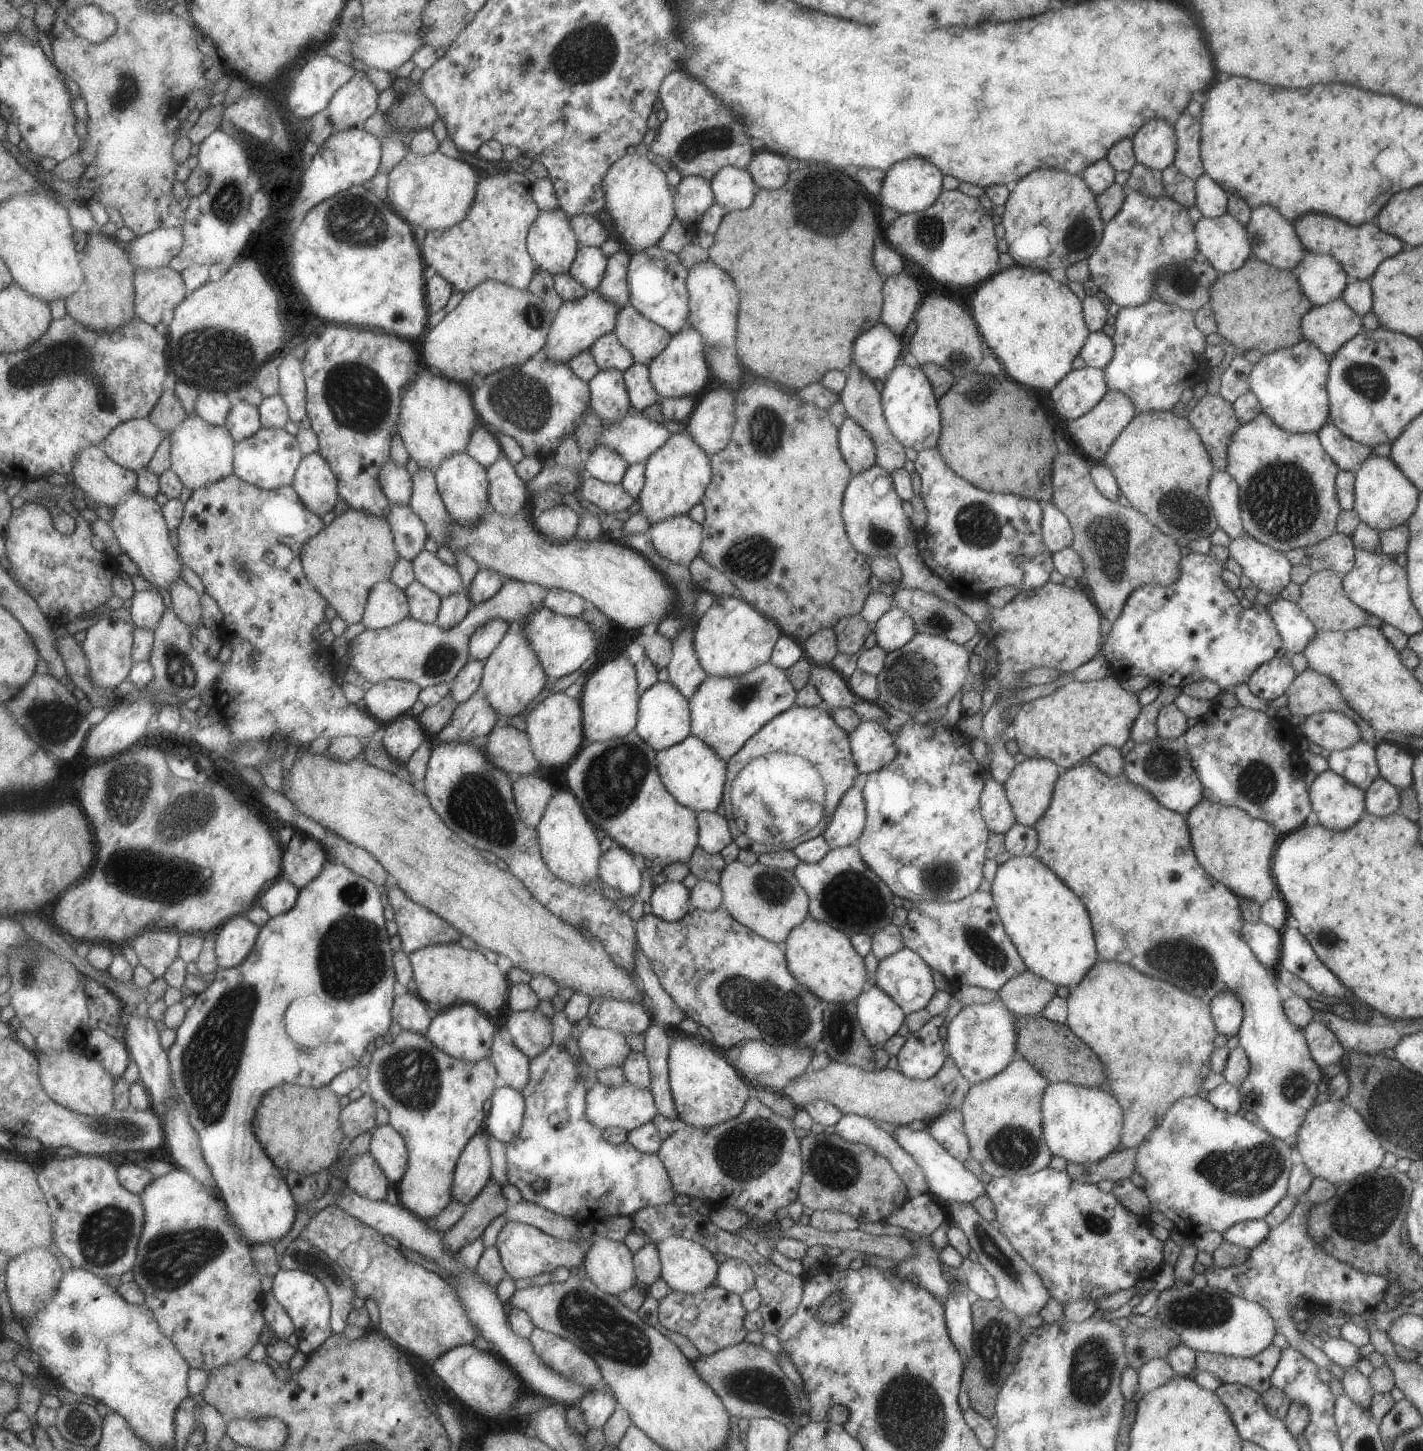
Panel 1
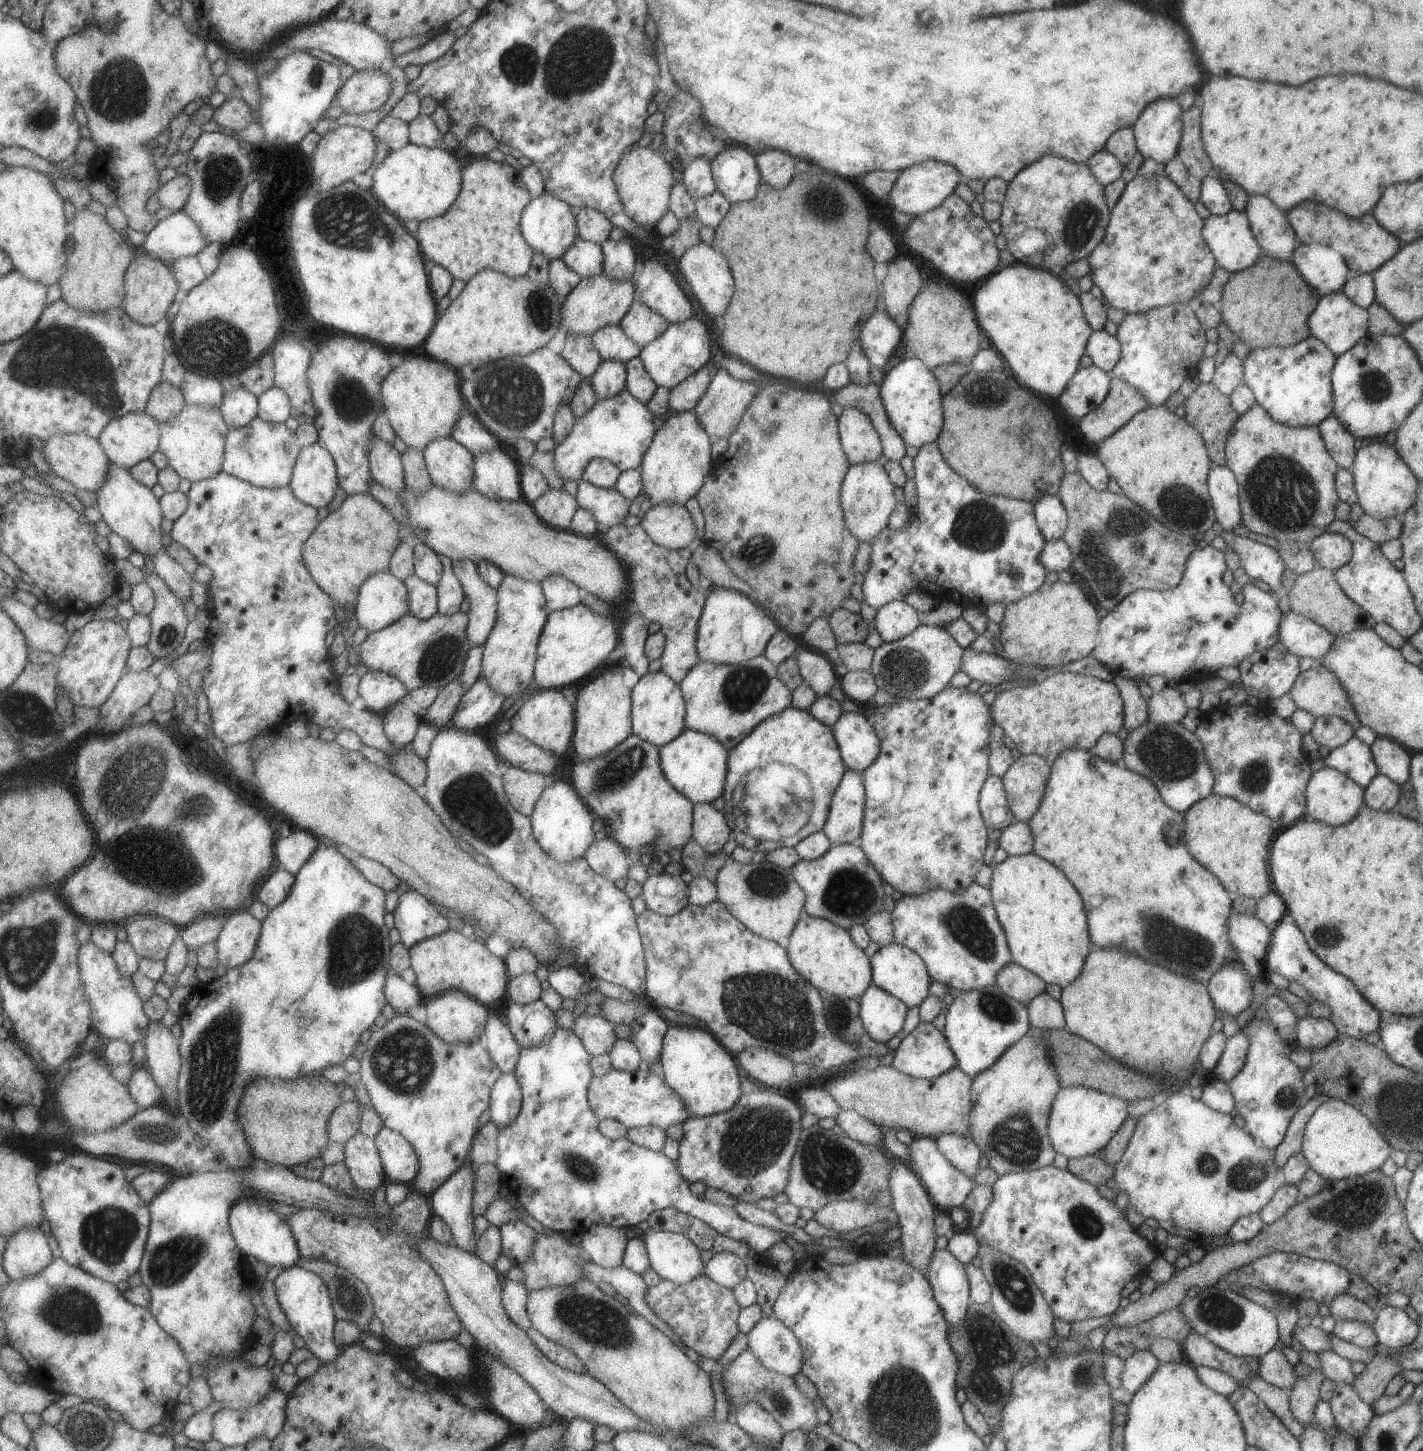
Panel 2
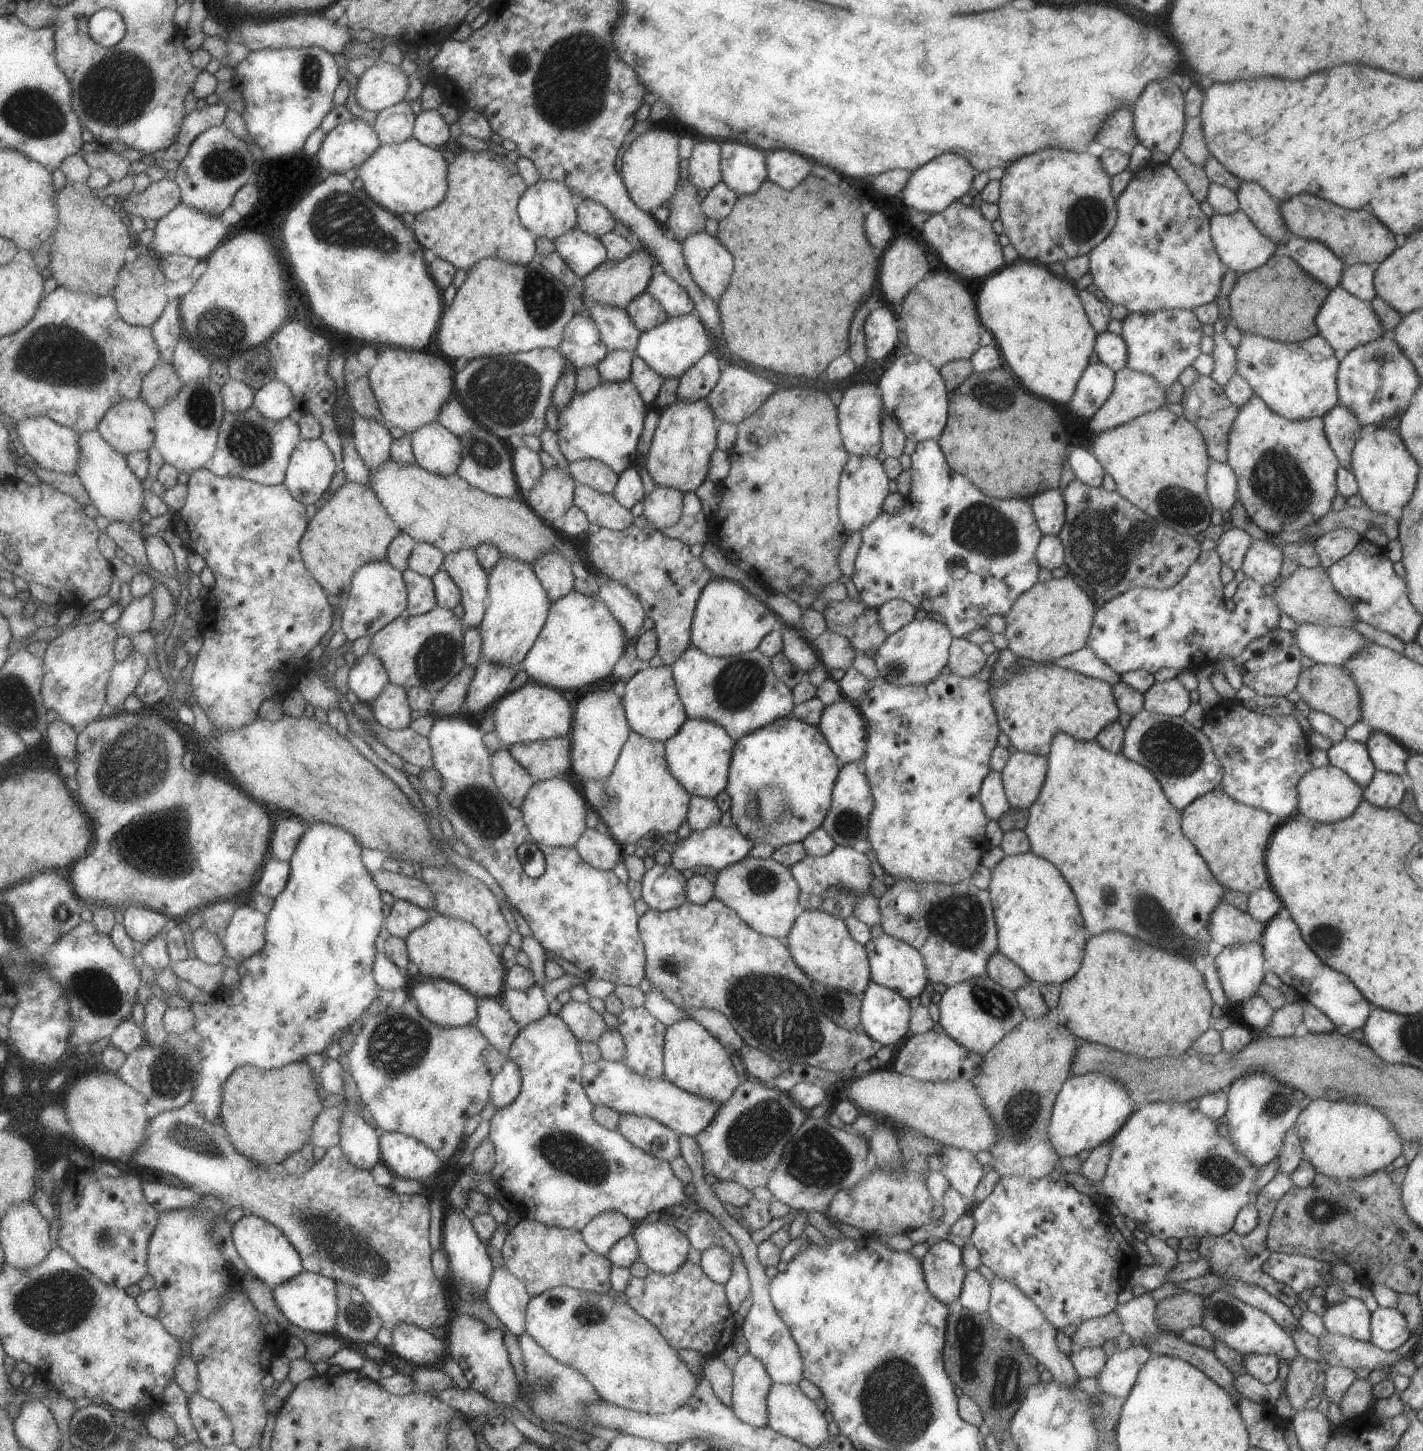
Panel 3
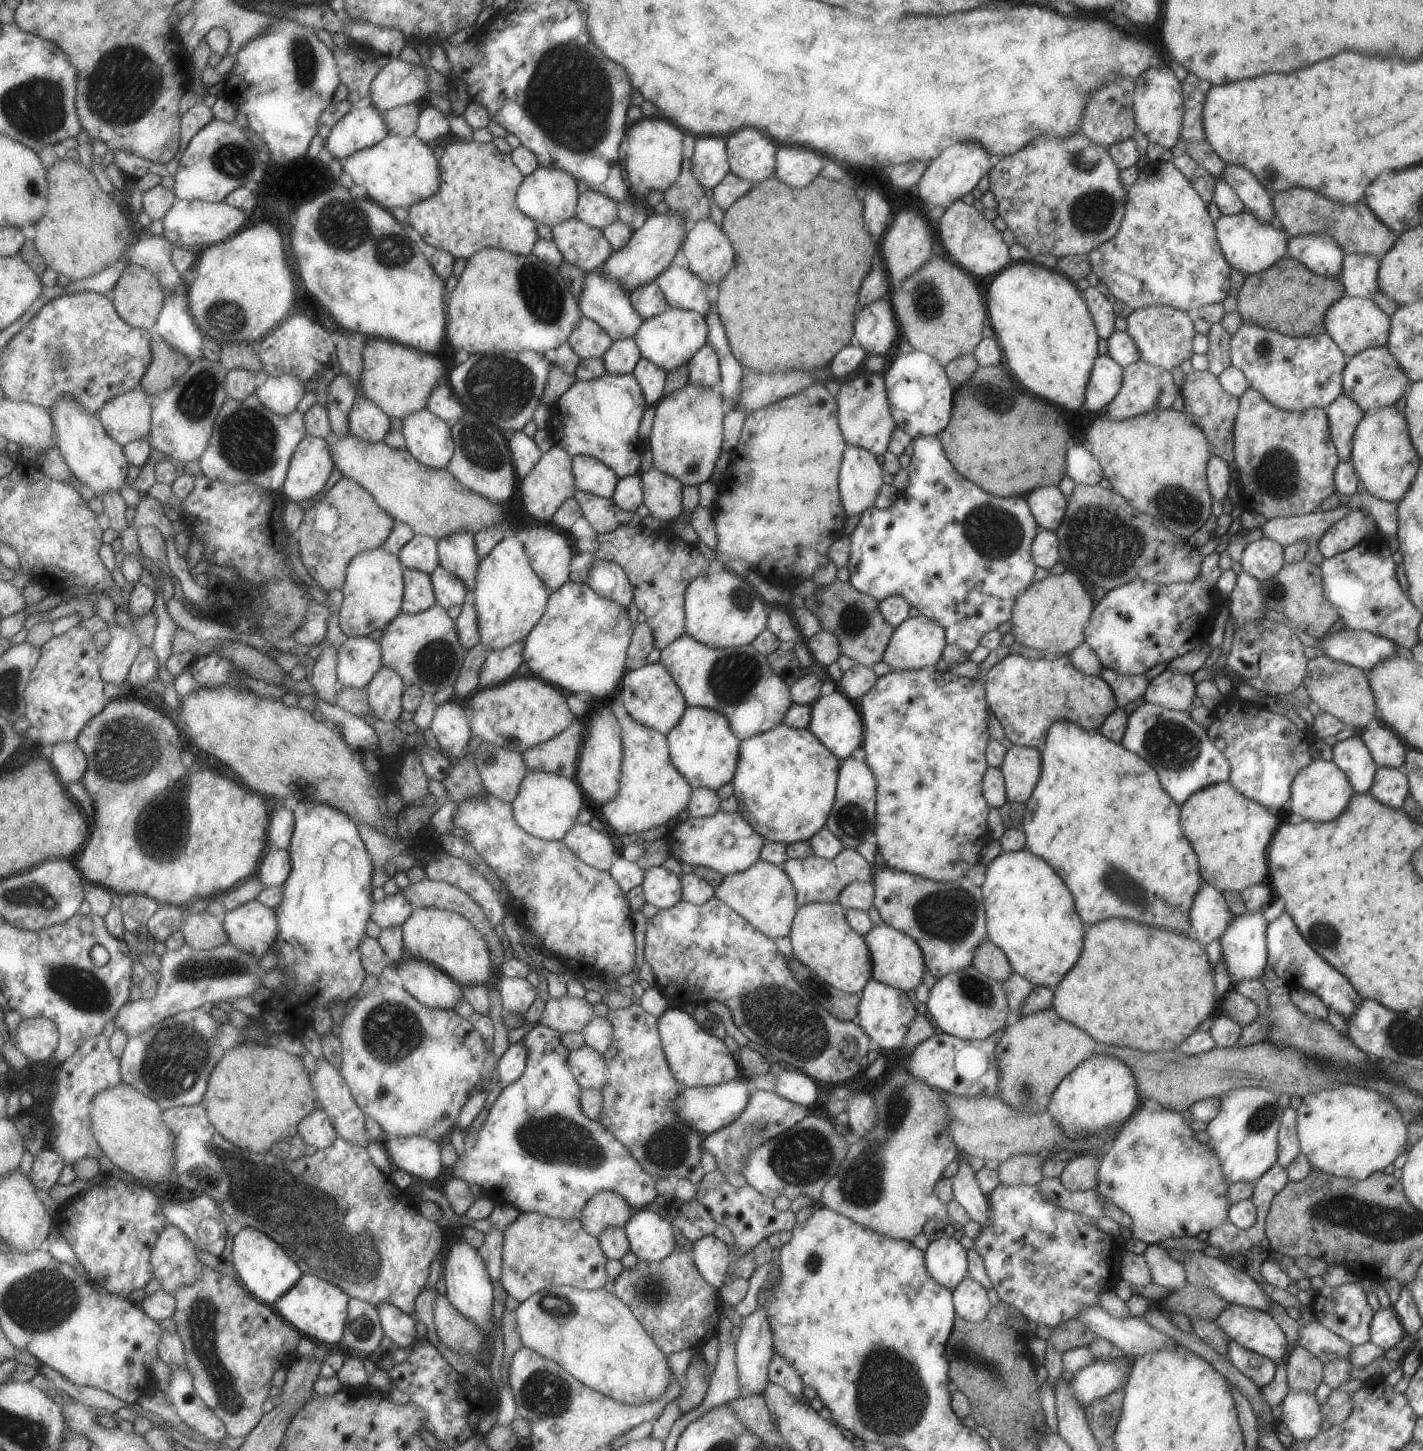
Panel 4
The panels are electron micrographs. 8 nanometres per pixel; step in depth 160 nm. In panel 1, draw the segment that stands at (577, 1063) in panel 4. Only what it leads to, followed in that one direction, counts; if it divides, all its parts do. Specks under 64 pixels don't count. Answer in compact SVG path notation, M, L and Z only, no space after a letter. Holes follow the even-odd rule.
M595 1082L587 1091L585 1105L585 1118L601 1131L618 1127L629 1133L647 1122L652 1122L653 1116L657 1116L651 1092L647 1088L632 1086L629 1082L615 1087L602 1086Z

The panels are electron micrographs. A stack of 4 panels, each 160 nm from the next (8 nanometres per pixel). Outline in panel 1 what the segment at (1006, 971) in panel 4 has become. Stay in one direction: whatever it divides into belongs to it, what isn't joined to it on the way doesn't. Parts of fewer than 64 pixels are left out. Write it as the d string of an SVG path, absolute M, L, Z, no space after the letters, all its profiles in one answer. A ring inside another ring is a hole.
M1031 971L1010 978L997 994L1004 1007L1014 1015L1039 1015L1055 997L1056 986Z

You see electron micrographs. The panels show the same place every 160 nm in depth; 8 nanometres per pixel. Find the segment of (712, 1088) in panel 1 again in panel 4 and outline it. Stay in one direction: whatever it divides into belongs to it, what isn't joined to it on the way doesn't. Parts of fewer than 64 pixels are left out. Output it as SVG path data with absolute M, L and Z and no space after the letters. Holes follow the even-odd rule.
M667 1008L658 1016L657 1024L667 1066L681 1088L720 1085L742 1075L735 1056L727 1051L721 1039L701 1030L694 1014Z

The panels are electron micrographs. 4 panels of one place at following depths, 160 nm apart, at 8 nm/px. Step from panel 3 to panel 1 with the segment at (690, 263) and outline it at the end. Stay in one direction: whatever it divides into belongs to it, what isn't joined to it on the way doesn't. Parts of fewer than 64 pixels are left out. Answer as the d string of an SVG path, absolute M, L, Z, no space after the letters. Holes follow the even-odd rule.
M707 260L692 266L686 276L688 290L688 323L703 338L704 357L713 378L723 387L739 387L738 354L735 346L738 290L732 278L723 272L713 261Z

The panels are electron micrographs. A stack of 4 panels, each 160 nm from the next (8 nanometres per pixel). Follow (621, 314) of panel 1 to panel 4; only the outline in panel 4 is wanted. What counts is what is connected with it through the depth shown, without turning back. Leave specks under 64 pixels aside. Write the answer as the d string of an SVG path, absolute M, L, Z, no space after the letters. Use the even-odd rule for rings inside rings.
M651 281L629 292L629 302L642 320L665 312L670 306L655 282Z

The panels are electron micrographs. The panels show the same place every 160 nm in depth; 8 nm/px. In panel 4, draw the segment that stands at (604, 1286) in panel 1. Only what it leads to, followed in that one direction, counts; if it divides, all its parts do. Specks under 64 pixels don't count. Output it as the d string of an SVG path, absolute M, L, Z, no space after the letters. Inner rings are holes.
M601 1191L581 1209L578 1221L587 1234L597 1239L607 1227L623 1228L632 1211L618 1194Z

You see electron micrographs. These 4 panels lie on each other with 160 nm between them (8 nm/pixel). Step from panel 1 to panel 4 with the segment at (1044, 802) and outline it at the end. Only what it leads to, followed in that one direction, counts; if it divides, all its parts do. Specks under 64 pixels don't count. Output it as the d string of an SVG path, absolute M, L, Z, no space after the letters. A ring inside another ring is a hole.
M1011 745L1000 766L1006 801L1025 803L1041 774L1041 755L1037 749Z

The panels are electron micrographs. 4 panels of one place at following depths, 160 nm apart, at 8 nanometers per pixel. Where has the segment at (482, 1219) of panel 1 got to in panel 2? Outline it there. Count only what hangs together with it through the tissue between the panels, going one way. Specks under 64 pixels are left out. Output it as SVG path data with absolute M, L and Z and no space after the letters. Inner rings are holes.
M496 1164L478 1165L476 1168L476 1192L474 1193L474 1214L485 1216L486 1210L499 1199L503 1183L501 1170Z

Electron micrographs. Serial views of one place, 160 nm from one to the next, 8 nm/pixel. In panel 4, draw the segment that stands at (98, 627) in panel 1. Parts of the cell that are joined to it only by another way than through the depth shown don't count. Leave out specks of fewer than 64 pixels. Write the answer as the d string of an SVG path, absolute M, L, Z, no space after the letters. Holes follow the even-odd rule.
M77 625L42 645L40 662L34 668L28 689L28 720L40 732L39 742L46 751L54 744L76 741L87 723L109 706L105 696L105 681L100 674L104 661L96 645L96 636Z

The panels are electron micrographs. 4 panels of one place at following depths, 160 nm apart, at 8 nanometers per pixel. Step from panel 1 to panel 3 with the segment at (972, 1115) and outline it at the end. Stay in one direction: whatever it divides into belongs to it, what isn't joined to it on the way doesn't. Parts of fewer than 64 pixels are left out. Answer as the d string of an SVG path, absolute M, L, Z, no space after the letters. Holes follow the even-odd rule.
M1053 1016L1035 1020L1025 1018L982 1056L982 1065L970 1081L993 1121L996 1139L989 1150L992 1156L990 1167L999 1178L1025 1175L1038 1179L1049 1175L1053 1168L1059 1168L1061 1157L1052 1147L1047 1129L1055 1097L1070 1076L1076 1040L1076 1036L1068 1028L1057 1024Z

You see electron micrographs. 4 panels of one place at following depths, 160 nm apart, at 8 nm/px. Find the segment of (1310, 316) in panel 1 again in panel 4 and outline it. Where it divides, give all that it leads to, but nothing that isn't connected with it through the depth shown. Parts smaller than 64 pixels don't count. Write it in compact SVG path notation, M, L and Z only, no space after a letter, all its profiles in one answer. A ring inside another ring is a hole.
M1343 295L1328 306L1323 322L1326 333L1348 359L1366 348L1386 346L1388 343L1390 318L1372 299Z

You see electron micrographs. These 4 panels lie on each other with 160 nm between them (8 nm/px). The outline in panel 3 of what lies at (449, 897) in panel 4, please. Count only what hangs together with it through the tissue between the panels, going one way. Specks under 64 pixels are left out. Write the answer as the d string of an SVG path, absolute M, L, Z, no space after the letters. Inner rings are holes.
M378 869L374 873L377 886L383 893L392 894L396 899L405 899L421 905L424 909L434 908L434 894L422 880L403 874Z

